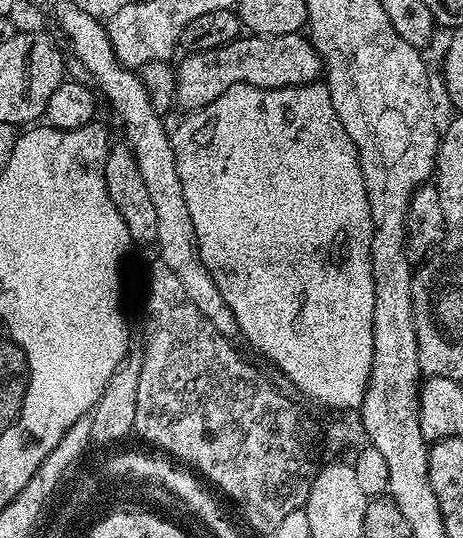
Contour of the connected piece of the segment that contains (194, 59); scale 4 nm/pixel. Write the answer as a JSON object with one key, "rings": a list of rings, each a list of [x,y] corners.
{"rings":[[[282,34],[276,38],[270,36],[240,36],[221,48],[205,52],[187,52],[175,66],[177,92],[175,106],[183,112],[200,110],[221,92],[225,92],[238,82],[247,82],[250,86],[260,86],[266,90],[280,90],[283,86],[305,86],[316,81],[324,73],[323,61],[315,51],[310,37],[298,34]]]}

